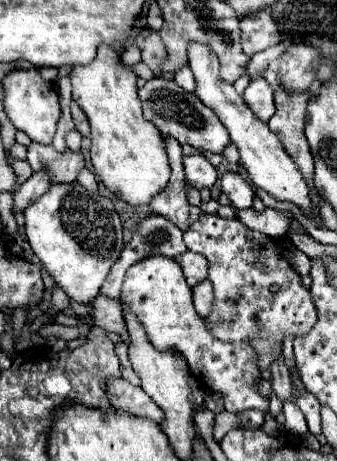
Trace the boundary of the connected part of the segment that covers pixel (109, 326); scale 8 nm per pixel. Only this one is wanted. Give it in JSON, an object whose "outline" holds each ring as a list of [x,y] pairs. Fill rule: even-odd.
{"outline":[[[99,294],[93,302],[95,314],[93,314],[93,324],[113,332],[113,334],[125,334],[127,332],[127,324],[123,318],[123,308],[119,300],[111,300],[109,296]]]}

